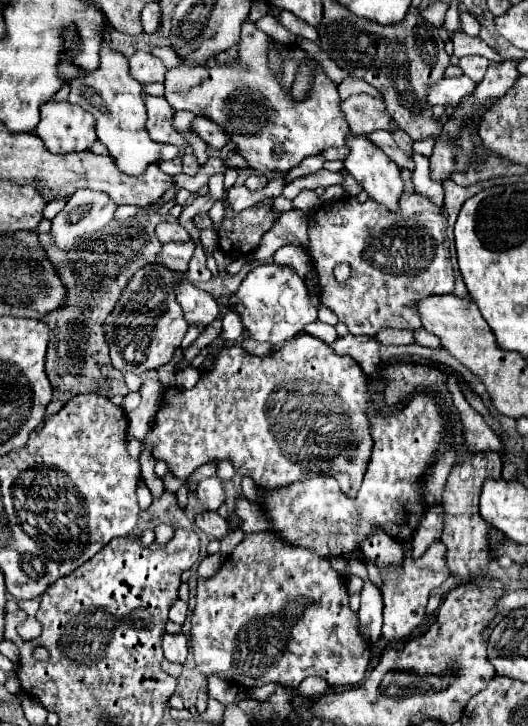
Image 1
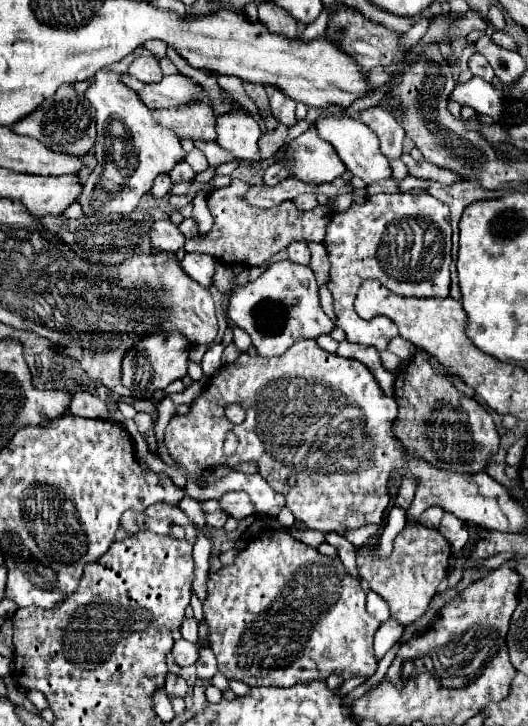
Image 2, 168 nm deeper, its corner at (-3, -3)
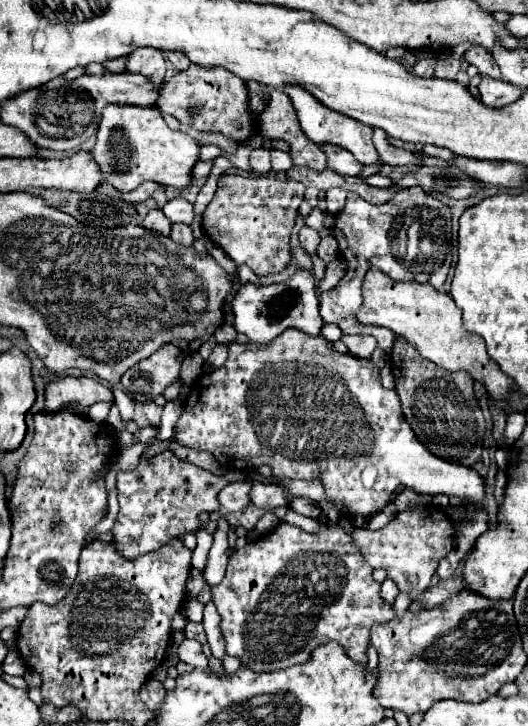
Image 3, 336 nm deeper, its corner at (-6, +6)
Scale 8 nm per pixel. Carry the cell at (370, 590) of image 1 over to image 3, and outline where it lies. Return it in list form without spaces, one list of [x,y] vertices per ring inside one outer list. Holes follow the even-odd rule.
[[[387,578],[387,580],[381,584],[381,596],[383,596],[389,604],[393,604],[395,598],[397,598],[397,594],[399,594],[397,584],[395,584],[391,578]]]

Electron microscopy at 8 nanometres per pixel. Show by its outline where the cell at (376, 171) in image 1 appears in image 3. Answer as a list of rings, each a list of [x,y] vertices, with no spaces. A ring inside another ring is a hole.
[[[287,84],[287,88],[283,88],[283,92],[291,98],[291,104],[293,104],[295,114],[299,118],[303,134],[311,142],[341,146],[341,148],[349,150],[365,166],[375,164],[379,160],[379,154],[371,142],[373,128],[367,128],[367,124],[359,124],[357,120],[347,120],[347,116],[339,116],[339,112],[331,112],[329,108],[323,108],[323,104],[319,104],[319,100],[315,100],[315,96],[303,92],[303,88],[295,88],[295,84]]]

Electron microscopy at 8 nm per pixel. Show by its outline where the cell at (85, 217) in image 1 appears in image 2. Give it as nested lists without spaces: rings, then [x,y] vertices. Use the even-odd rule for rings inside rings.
[[[108,69],[96,73],[84,95],[96,109],[98,139],[94,153],[98,157],[98,165],[90,173],[78,203],[82,205],[84,215],[130,213],[138,205],[140,197],[152,187],[156,175],[170,173],[172,167],[186,157],[186,153],[174,131],[160,127],[152,119],[152,111],[140,101],[136,91],[122,83],[118,73]]]

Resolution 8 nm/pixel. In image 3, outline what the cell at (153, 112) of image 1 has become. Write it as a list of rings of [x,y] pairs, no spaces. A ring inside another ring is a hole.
[[[191,64],[189,70],[177,72],[163,84],[157,98],[157,108],[163,114],[175,116],[185,126],[193,126],[203,132],[219,132],[239,144],[247,142],[253,134],[257,134],[259,128],[257,118],[249,110],[249,92],[245,80],[223,68],[207,70]]]

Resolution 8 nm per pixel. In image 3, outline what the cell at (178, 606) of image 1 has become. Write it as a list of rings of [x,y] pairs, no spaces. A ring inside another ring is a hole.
[[[189,622],[187,624],[187,628],[185,628],[185,638],[195,638],[195,640],[199,640],[201,644],[207,640],[205,638],[205,630],[203,630],[203,624],[193,624],[193,622]]]

